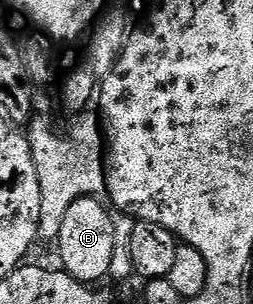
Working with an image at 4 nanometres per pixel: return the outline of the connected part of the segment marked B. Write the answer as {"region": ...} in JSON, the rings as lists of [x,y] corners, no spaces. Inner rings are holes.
{"region":[[[100,197],[75,200],[67,210],[55,241],[57,254],[61,257],[60,269],[86,284],[101,284],[97,282],[106,281],[109,278],[111,260],[115,256],[115,218],[114,215],[109,215],[110,207],[105,207],[101,201]]]}

